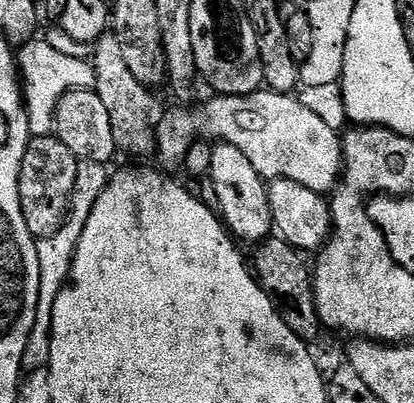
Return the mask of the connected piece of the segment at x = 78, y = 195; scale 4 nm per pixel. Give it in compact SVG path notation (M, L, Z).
M79 160L76 169L76 180L70 198L70 209L67 219L61 229L56 233L45 236L44 241L38 243L36 257L40 257L40 297L36 305L36 321L32 325L32 333L28 337L28 345L24 345L24 357L22 358L23 372L29 373L40 369L49 368L50 354L52 353L52 305L56 305L56 297L60 293L66 277L70 273L70 266L74 260L74 250L79 244L80 235L87 224L88 216L100 193L109 183L109 168L100 162Z

